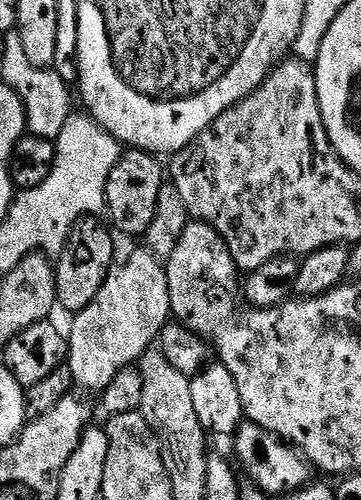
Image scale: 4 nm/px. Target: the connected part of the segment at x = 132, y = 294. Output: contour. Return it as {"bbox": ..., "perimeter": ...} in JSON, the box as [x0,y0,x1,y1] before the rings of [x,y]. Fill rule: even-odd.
{"bbox":[68,250,171,394],"perimeter":[[[148,250],[134,252],[126,261],[115,263],[110,269],[104,286],[100,286],[100,294],[92,298],[90,305],[73,317],[74,325],[68,328],[68,367],[74,375],[75,385],[79,389],[87,388],[94,394],[101,394],[120,374],[120,370],[137,365],[143,354],[155,347],[161,337],[162,329],[171,323],[170,295],[168,294],[168,278],[163,261],[153,256]]]}

